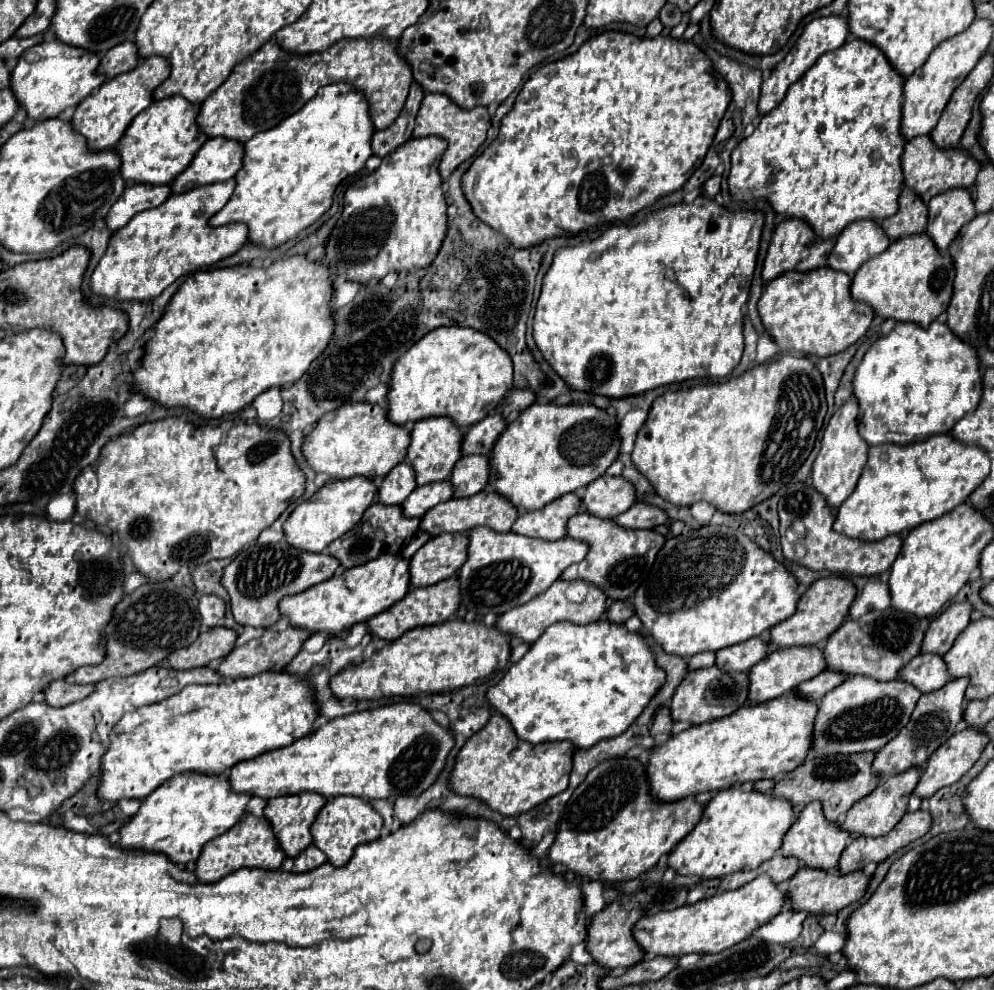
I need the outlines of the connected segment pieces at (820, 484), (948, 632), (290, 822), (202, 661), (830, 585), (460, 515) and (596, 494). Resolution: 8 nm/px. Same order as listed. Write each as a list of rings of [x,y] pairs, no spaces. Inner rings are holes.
[[[848,398],[848,402],[838,408],[824,430],[822,448],[812,468],[812,486],[826,498],[832,508],[838,508],[856,488],[856,482],[862,474],[862,468],[868,462],[868,444],[858,434],[858,402],[856,398]]]
[[[958,602],[950,604],[942,614],[938,614],[928,626],[922,652],[946,654],[952,648],[956,636],[968,626],[972,610],[974,608],[970,602]]]
[[[292,794],[292,798],[272,798],[266,802],[264,818],[272,824],[290,858],[312,844],[310,826],[324,804],[326,798],[322,794]]]
[[[216,626],[198,636],[194,644],[188,648],[176,650],[166,658],[166,664],[172,670],[192,670],[200,666],[208,666],[216,658],[224,658],[236,644],[238,634],[230,628]]]
[[[826,576],[816,580],[800,598],[798,610],[786,622],[780,622],[770,630],[770,642],[776,648],[826,642],[830,634],[834,634],[844,624],[854,598],[856,598],[856,586],[852,584],[852,580],[844,576]]]
[[[484,490],[470,498],[452,498],[448,502],[438,504],[432,510],[428,510],[420,522],[420,530],[428,532],[432,536],[438,536],[442,532],[468,532],[476,526],[490,526],[496,532],[508,532],[516,518],[518,518],[518,508],[512,506],[508,502],[508,498],[504,498],[502,494],[500,496],[494,494],[494,490]]]
[[[600,476],[588,486],[582,498],[584,508],[590,514],[610,520],[628,510],[634,502],[636,502],[636,488],[622,476],[620,478]]]

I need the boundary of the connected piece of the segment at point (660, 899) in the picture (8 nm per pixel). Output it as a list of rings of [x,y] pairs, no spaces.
[[[654,884],[642,890],[636,890],[632,894],[622,894],[612,904],[608,904],[606,910],[598,912],[590,920],[586,948],[590,950],[590,954],[600,966],[608,970],[614,970],[614,968],[628,970],[636,962],[640,962],[640,958],[644,958],[644,950],[640,950],[640,946],[636,946],[636,940],[632,940],[632,926],[646,914],[652,916],[652,914],[658,914],[660,910],[672,910],[672,908],[684,906],[686,898],[688,898],[686,886],[664,886],[664,884]]]

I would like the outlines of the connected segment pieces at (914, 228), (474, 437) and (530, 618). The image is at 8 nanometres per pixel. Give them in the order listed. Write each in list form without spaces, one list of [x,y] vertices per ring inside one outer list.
[[[908,186],[902,188],[900,194],[900,208],[892,218],[882,220],[882,228],[888,234],[890,240],[896,240],[900,236],[910,236],[910,234],[920,234],[926,230],[928,222],[928,206],[926,202],[920,202]]]
[[[500,412],[488,414],[484,420],[470,426],[470,430],[466,432],[462,454],[490,454],[494,442],[506,430],[506,426],[508,424]]]
[[[556,580],[552,584],[552,588],[540,596],[536,596],[534,600],[518,606],[518,608],[512,608],[510,612],[502,614],[496,622],[496,628],[514,636],[514,638],[522,638],[524,642],[532,644],[536,642],[544,630],[556,622],[562,622],[562,620],[568,620],[568,622],[574,622],[574,624],[590,624],[590,622],[596,622],[604,616],[604,610],[606,610],[606,600],[608,596],[604,594],[604,590],[600,590],[598,586],[590,586],[590,592],[588,592],[588,598],[584,604],[574,604],[574,602],[568,602],[566,600],[566,586],[568,582],[566,580]]]

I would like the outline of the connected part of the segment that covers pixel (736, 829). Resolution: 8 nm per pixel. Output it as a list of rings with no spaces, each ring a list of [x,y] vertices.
[[[728,788],[714,794],[714,798],[706,804],[704,814],[696,828],[670,852],[670,868],[674,868],[680,876],[700,876],[702,880],[708,878],[724,878],[732,872],[740,870],[752,870],[758,868],[762,862],[770,860],[782,846],[784,834],[790,830],[792,822],[796,820],[794,806],[778,796],[762,794],[756,790],[742,790],[742,788]]]

